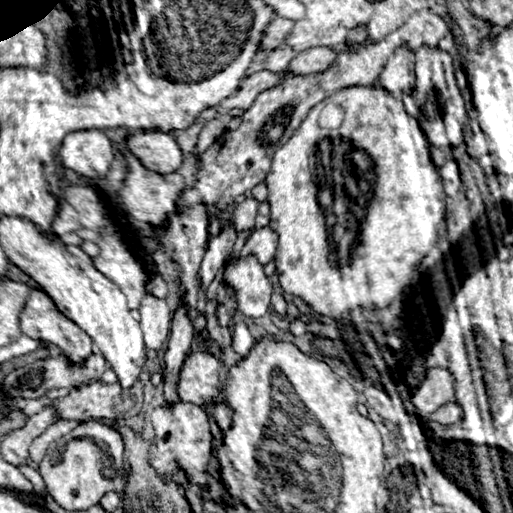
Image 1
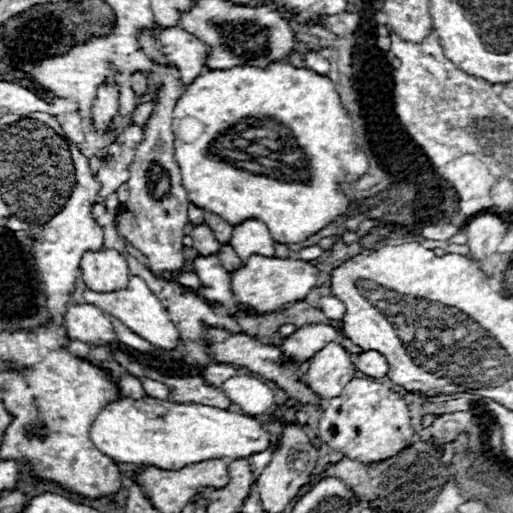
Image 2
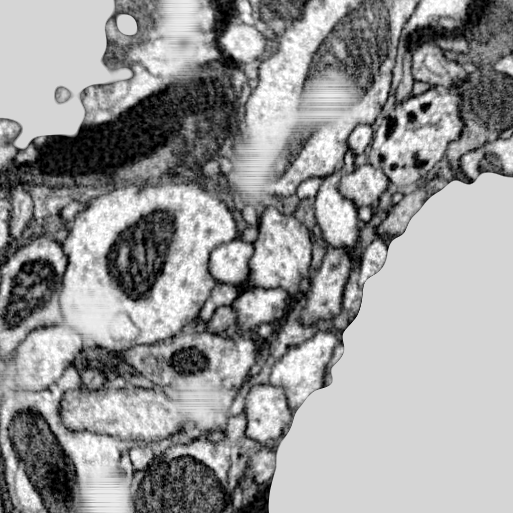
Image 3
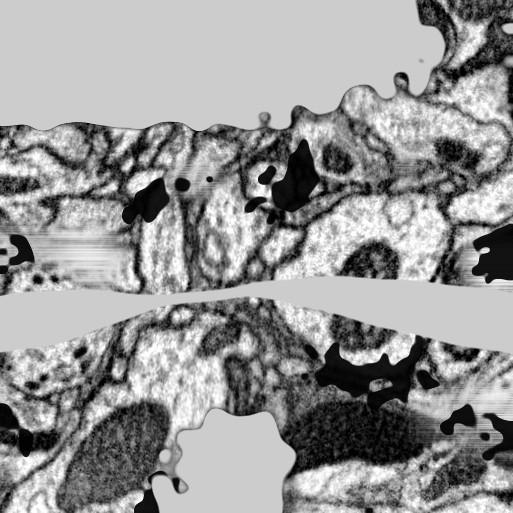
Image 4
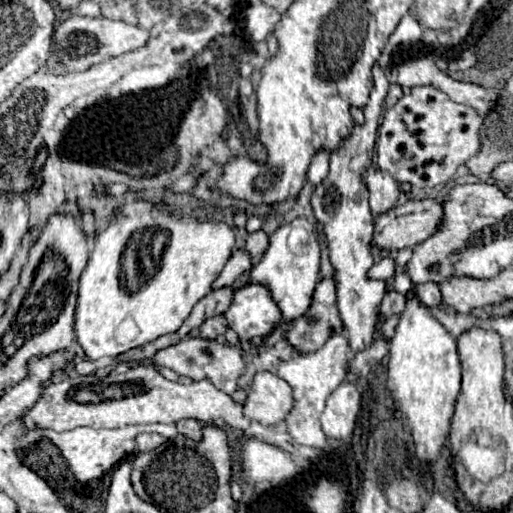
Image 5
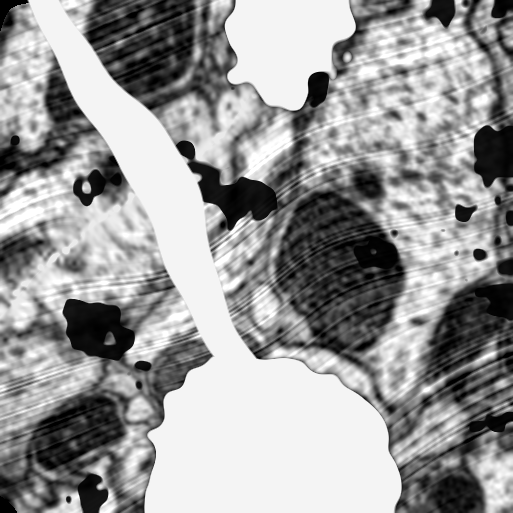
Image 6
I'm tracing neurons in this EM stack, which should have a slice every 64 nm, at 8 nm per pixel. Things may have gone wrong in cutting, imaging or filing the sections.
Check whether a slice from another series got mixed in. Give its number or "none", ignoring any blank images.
6

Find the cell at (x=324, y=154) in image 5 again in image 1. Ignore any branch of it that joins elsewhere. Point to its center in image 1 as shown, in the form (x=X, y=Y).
(x=241, y=341)

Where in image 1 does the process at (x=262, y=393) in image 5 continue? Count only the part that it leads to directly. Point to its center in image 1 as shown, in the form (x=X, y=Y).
(x=156, y=150)

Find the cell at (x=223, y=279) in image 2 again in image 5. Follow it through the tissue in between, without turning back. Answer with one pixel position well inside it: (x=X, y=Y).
(x=253, y=314)

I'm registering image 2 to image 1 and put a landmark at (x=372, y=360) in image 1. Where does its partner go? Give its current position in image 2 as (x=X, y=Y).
(x=409, y=207)

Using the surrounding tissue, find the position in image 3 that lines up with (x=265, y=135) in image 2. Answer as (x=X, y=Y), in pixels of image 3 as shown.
(x=129, y=254)

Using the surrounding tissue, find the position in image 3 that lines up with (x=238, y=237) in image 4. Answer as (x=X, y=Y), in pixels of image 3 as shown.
(x=273, y=254)

